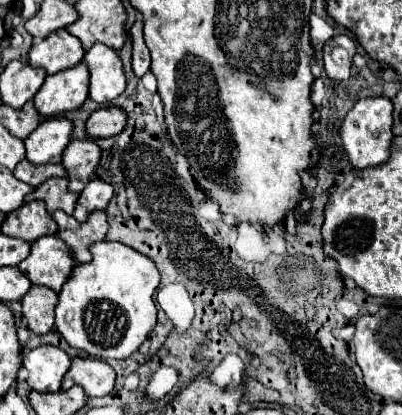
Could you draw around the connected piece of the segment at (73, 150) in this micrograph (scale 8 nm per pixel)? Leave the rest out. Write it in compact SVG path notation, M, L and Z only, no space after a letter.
M73 139L63 151L63 165L69 173L71 191L83 191L83 187L95 175L101 159L101 149L93 139Z

